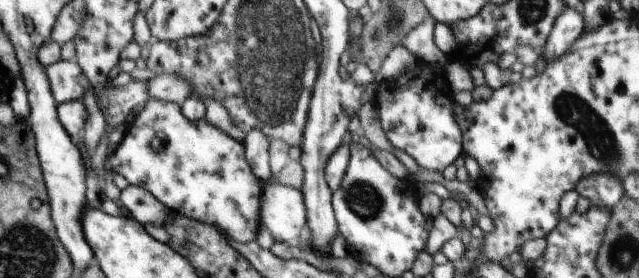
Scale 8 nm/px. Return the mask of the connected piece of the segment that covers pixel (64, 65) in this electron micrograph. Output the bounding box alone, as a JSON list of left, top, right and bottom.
[46,60,92,104]

